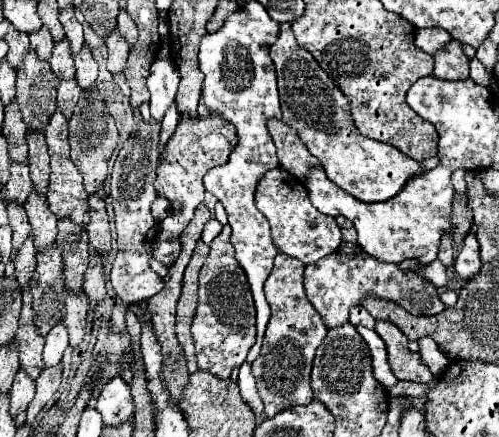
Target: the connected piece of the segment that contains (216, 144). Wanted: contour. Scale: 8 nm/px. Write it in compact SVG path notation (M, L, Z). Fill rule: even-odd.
M183 116L175 134L171 136L167 144L165 162L157 168L157 180L155 188L159 194L163 194L171 202L181 204L181 212L173 217L166 217L158 225L157 240L164 241L177 239L193 218L195 206L203 202L203 176L207 170L221 166L227 162L233 146L235 146L235 128L227 124L219 116L207 116L207 118L187 118Z

